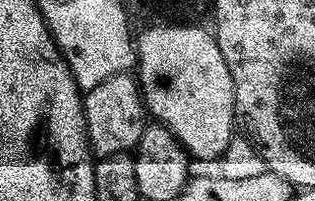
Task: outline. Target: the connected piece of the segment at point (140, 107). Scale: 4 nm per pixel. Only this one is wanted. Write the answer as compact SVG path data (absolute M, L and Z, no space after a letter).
M130 73L100 81L96 89L85 92L82 108L90 150L98 157L133 152L148 125L148 112L138 90L138 80Z

